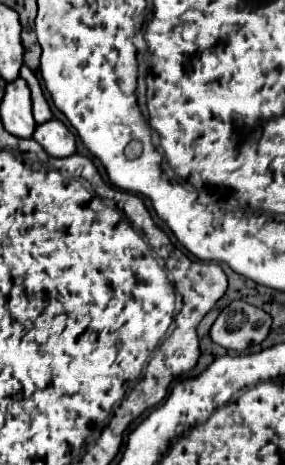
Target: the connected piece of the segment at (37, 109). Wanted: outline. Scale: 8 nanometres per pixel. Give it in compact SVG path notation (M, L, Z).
M24 65L20 69L20 77L26 79L26 83L28 83L30 91L32 91L32 113L34 113L36 123L42 125L42 123L50 121L52 119L52 111L50 111L50 105L48 105L48 101L46 101L46 97L42 93L42 87L40 87L40 81L36 79L36 75Z

